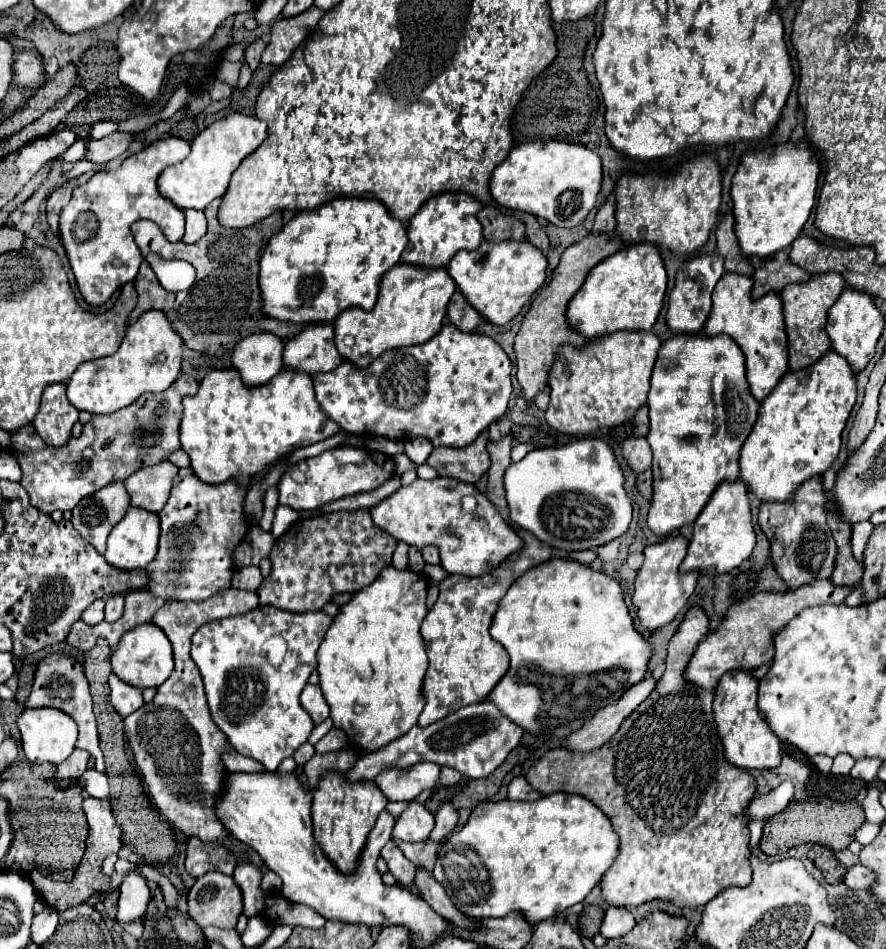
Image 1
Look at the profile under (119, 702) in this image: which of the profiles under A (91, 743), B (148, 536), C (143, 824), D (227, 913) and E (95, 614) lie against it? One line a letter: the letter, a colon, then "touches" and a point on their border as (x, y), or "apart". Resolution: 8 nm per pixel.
A: apart
B: apart
C: touches (110, 698)
D: apart
E: apart

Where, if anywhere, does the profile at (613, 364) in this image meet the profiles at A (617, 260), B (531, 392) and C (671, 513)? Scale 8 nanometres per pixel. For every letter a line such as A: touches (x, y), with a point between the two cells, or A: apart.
A: touches (617, 332)
B: touches (556, 357)
C: touches (651, 373)

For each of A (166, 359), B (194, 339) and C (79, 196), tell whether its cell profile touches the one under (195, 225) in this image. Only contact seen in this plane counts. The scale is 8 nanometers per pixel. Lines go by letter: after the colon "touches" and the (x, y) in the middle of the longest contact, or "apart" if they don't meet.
A: apart
B: touches (202, 235)
C: touches (184, 225)

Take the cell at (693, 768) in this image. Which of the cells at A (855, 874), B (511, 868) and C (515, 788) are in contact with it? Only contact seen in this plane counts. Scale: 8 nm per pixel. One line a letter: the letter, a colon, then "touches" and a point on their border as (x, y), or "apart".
A: apart
B: touches (604, 814)
C: touches (532, 787)

